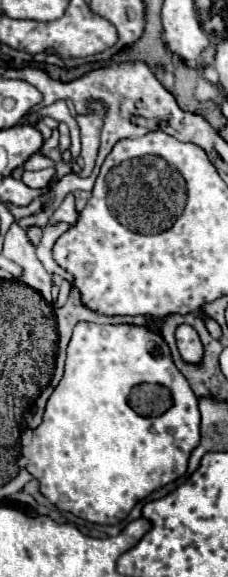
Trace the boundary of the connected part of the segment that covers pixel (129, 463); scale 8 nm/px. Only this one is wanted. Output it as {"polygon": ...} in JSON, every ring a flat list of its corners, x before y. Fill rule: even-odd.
{"polygon":[[77,323,75,329,73,329,73,337,69,341,69,347,67,347,67,361,65,361,65,373,63,373,63,379,59,381,59,385,55,387,53,395,49,397,47,405,45,405,45,411,43,411,43,421,41,425,33,431,33,439,31,439,31,445,29,449,25,451,25,457,19,456,18,465,21,468,27,469,37,481,39,481,39,491,45,495,45,499,49,503,53,503,55,507,59,507,61,511,69,511,85,521,91,521,91,523,97,523,97,525,117,525,121,523,129,511,141,501,145,499,147,495,151,495,153,491,161,489,163,485,167,483,173,483,175,479,179,479,181,475,185,475,187,471,187,463,189,463,189,457,191,457,191,451,199,445,200,442,200,412,198,409,199,399,193,395,187,379,181,375,181,371,177,371,177,367,173,365,171,361,171,353,169,353,169,347,167,343,163,343,163,339,145,329,145,327,131,327,131,325,97,325,97,323],[139,383,159,383,159,385,165,385,171,395,173,395,173,407,161,415,161,417,139,417,129,405,127,405,127,395,129,391,139,385]]}

